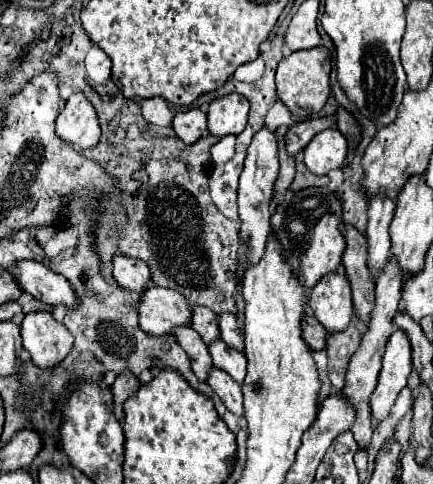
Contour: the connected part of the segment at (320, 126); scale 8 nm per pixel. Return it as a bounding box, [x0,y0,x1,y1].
[286,115,336,155]

